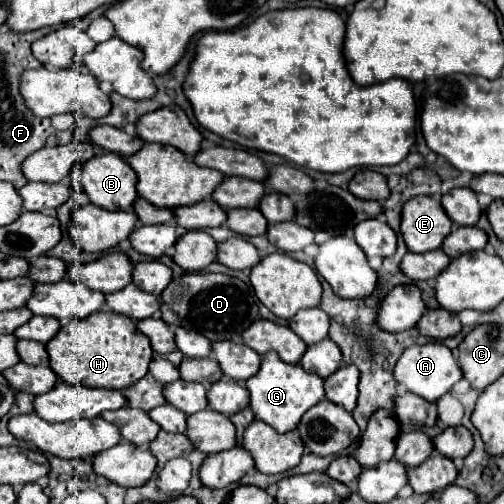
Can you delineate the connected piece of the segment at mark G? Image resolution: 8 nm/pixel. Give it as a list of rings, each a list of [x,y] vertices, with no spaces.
[[[266,352],[262,356],[258,374],[252,376],[246,386],[250,390],[250,408],[254,410],[256,418],[270,424],[280,434],[296,430],[300,418],[326,396],[324,378],[306,372],[300,368],[300,364],[286,364],[276,352]]]

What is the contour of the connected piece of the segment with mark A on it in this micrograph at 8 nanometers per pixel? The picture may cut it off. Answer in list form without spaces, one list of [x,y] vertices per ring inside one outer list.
[[[428,342],[422,346],[410,346],[400,356],[398,364],[394,366],[394,376],[400,386],[404,386],[408,392],[414,392],[430,402],[438,402],[446,392],[452,390],[452,386],[462,378],[462,370],[458,360],[452,356],[450,348],[440,342]]]

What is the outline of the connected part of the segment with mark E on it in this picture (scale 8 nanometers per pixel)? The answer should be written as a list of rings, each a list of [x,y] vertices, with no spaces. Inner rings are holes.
[[[414,196],[404,204],[400,232],[410,252],[438,250],[450,234],[452,220],[432,196]]]

